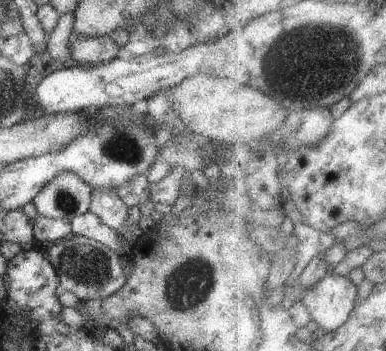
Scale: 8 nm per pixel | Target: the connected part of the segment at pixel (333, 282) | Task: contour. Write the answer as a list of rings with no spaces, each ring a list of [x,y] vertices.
[[[330,271],[304,294],[302,301],[312,311],[317,334],[323,330],[334,332],[350,320],[359,305],[359,289],[348,275]]]

